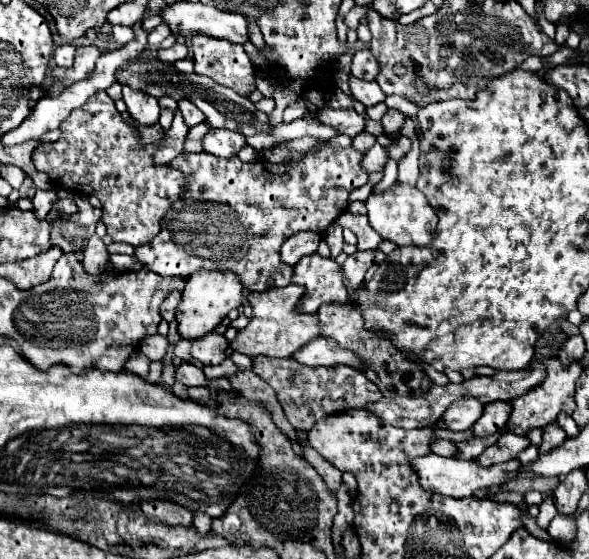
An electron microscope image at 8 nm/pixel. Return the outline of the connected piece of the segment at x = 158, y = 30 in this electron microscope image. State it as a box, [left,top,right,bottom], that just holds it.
[148,24,172,48]

